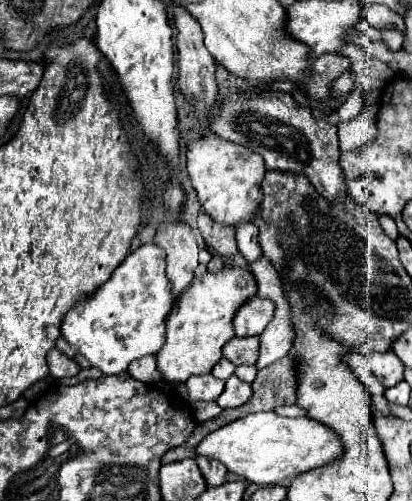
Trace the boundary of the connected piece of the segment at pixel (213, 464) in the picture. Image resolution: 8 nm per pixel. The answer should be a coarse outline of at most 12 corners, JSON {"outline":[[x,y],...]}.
{"outline":[[196,457],[208,485],[226,481],[226,467],[218,459]]}

